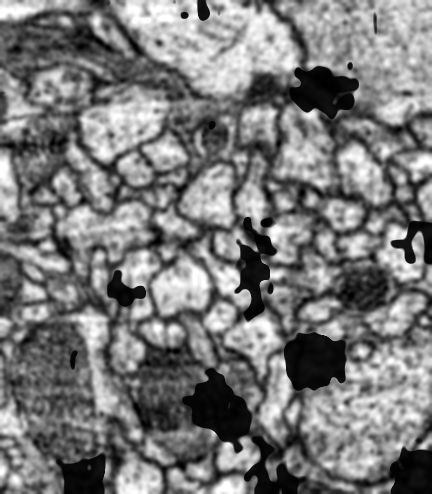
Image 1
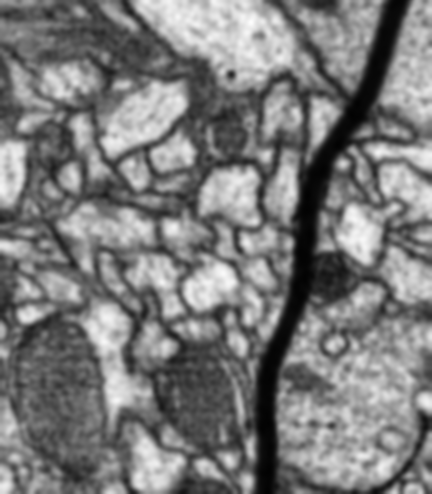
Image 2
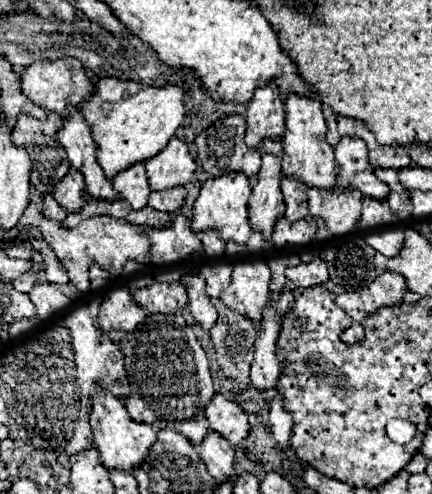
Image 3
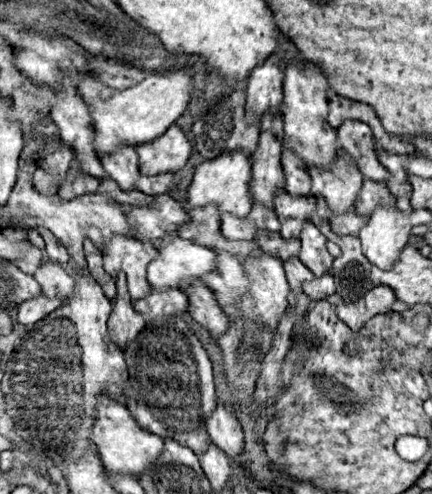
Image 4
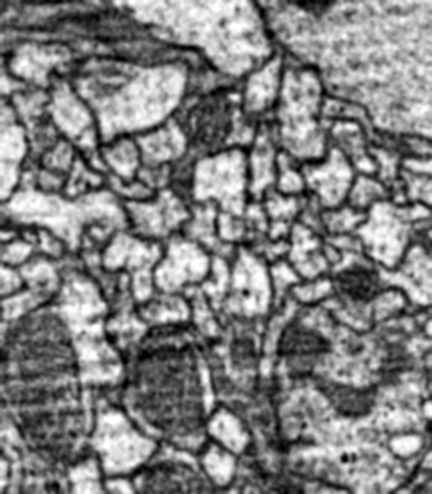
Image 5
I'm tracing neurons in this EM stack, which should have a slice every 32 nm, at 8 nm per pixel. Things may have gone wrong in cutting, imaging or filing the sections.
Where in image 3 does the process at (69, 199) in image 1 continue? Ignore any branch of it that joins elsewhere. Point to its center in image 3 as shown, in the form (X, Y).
(69, 191)

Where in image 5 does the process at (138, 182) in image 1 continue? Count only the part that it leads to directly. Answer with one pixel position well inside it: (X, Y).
(123, 157)

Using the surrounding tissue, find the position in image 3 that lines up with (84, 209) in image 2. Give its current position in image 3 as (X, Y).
(84, 230)

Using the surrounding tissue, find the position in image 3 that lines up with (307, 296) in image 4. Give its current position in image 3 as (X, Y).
(291, 280)

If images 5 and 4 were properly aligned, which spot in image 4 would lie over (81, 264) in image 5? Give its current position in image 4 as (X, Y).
(85, 265)

